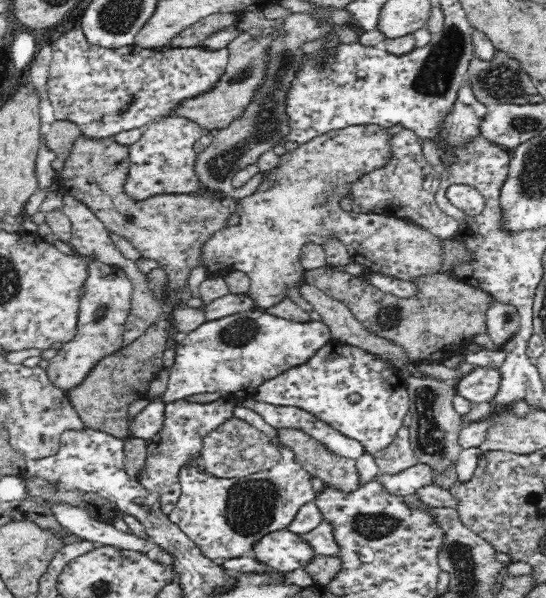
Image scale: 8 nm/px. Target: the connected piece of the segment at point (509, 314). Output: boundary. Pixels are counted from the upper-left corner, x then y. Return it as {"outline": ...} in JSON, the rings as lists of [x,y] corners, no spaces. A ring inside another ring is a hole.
{"outline":[[[495,301],[494,306],[488,310],[486,324],[488,333],[496,341],[496,348],[501,348],[518,330],[519,314],[514,307],[504,306]]]}

